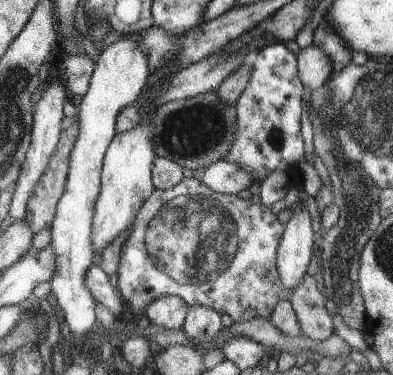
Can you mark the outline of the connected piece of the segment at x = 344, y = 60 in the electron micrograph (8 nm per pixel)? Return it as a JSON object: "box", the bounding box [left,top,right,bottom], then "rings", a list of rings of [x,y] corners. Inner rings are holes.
{"box":[311,20,352,75],"rings":[[[325,20],[314,30],[311,45],[319,48],[331,60],[332,75],[351,62],[352,52],[337,33],[329,28]]]}

